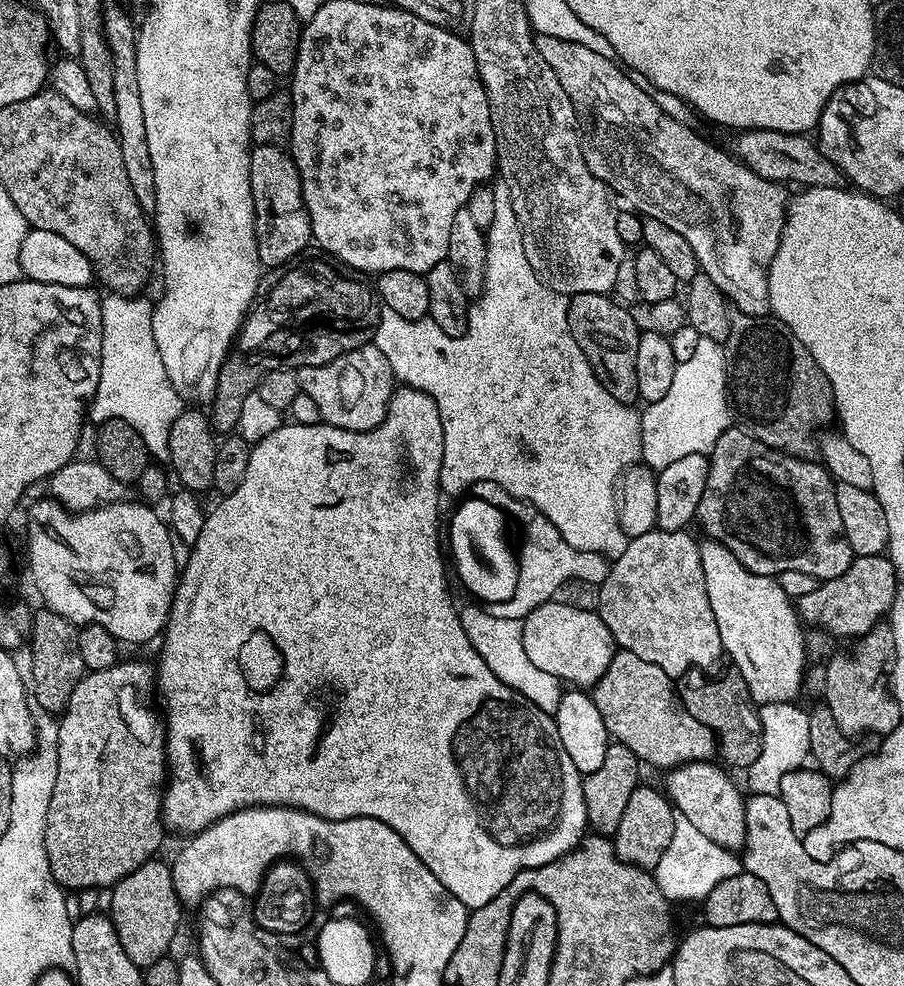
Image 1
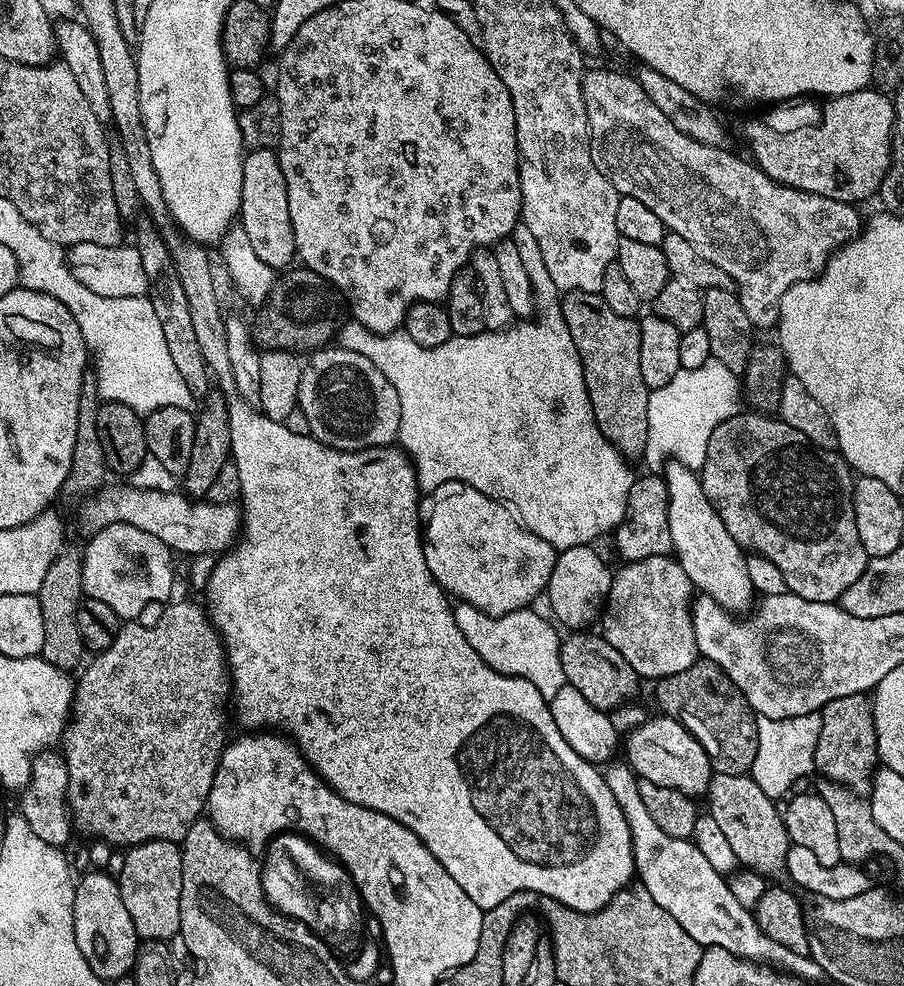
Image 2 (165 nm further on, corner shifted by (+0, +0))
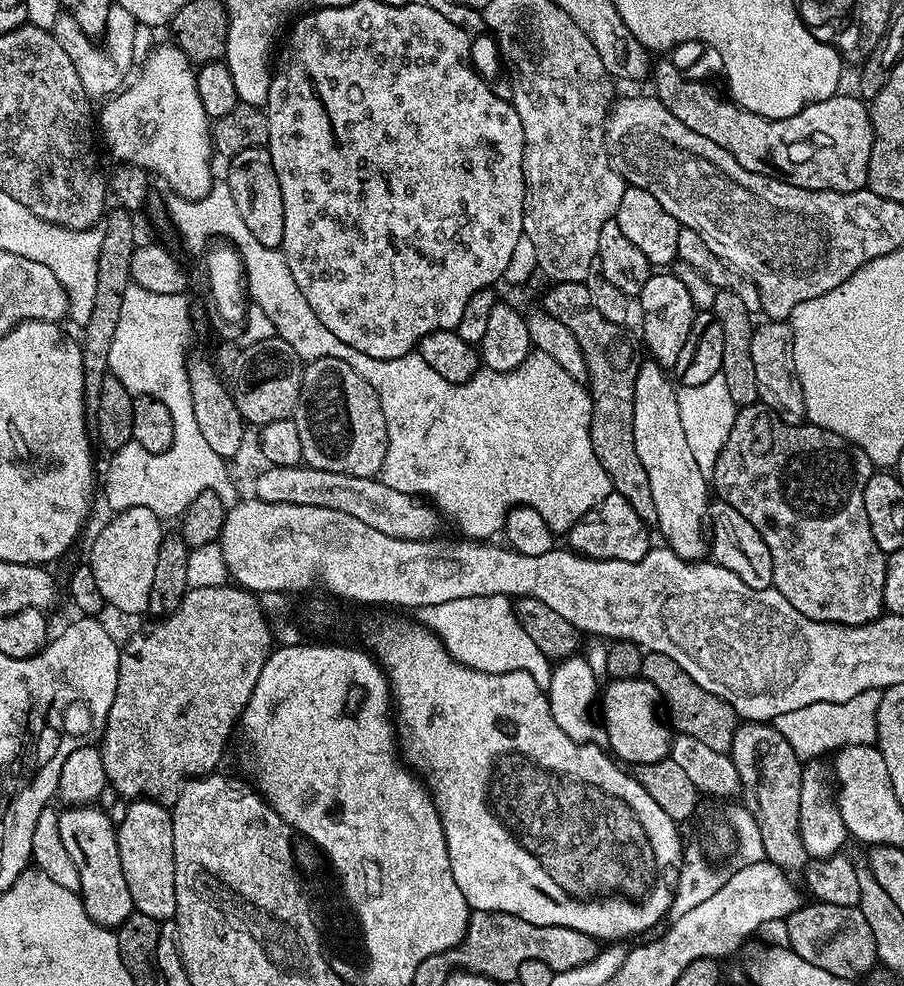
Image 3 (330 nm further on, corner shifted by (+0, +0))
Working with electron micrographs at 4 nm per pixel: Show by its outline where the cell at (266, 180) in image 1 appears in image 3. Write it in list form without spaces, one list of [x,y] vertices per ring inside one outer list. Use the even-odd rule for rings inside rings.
[[[267,147],[242,150],[242,154],[231,157],[226,173],[230,194],[238,205],[238,214],[246,222],[250,234],[267,248],[280,248],[284,233],[284,211],[282,210],[282,186],[278,186],[278,174],[274,174],[274,162]]]

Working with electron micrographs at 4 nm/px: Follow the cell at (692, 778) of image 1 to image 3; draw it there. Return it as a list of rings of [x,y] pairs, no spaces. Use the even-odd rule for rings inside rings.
[[[640,676],[609,679],[603,685],[598,696],[598,712],[608,735],[607,747],[617,761],[635,766],[669,759],[673,733],[662,715],[660,703],[658,690]]]

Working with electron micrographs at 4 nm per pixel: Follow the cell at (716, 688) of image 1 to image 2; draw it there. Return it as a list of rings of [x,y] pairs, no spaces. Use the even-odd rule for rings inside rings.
[[[700,658],[689,669],[679,671],[670,677],[662,677],[655,681],[656,704],[661,713],[665,716],[672,716],[682,727],[706,750],[706,754],[712,763],[713,773],[738,774],[747,776],[754,766],[754,754],[758,754],[758,730],[756,722],[757,713],[753,712],[752,707],[746,702],[742,690],[734,686],[731,678],[721,670],[717,664],[709,660]]]

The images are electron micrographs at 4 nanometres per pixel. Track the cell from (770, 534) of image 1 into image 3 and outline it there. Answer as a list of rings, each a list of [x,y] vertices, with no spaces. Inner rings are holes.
[[[763,404],[743,405],[737,411],[734,418],[734,426],[730,430],[730,438],[726,438],[726,446],[722,446],[722,454],[718,454],[718,462],[714,466],[710,477],[711,487],[719,499],[729,503],[739,514],[747,519],[758,530],[762,540],[769,547],[773,558],[773,580],[772,587],[802,614],[811,620],[817,620],[823,624],[869,624],[871,620],[877,620],[885,611],[884,606],[884,583],[886,582],[886,570],[888,569],[888,556],[874,542],[874,530],[870,530],[870,518],[866,518],[866,482],[870,482],[874,471],[874,465],[870,457],[858,446],[851,444],[846,438],[834,434],[817,424],[783,424],[777,418],[776,413]]]

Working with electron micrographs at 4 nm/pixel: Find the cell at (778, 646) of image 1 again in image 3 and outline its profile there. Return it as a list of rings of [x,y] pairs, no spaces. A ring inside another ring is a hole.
[[[648,358],[638,370],[638,382],[634,384],[634,447],[638,449],[638,458],[646,466],[650,477],[650,491],[654,493],[654,510],[656,511],[655,527],[664,535],[663,543],[678,554],[683,560],[700,562],[706,556],[706,536],[700,533],[700,527],[706,524],[709,515],[710,480],[698,470],[694,462],[694,453],[690,451],[690,442],[686,442],[686,430],[682,430],[682,414],[678,414],[678,388],[669,373],[655,360]]]

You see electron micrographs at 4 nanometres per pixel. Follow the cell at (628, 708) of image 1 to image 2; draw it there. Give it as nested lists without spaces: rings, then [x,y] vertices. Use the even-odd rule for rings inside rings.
[[[576,630],[565,635],[560,642],[560,662],[562,674],[566,683],[578,690],[587,702],[598,710],[609,713],[625,702],[631,701],[636,692],[638,677],[618,650],[614,650],[610,643],[600,634],[587,636],[588,632]]]

